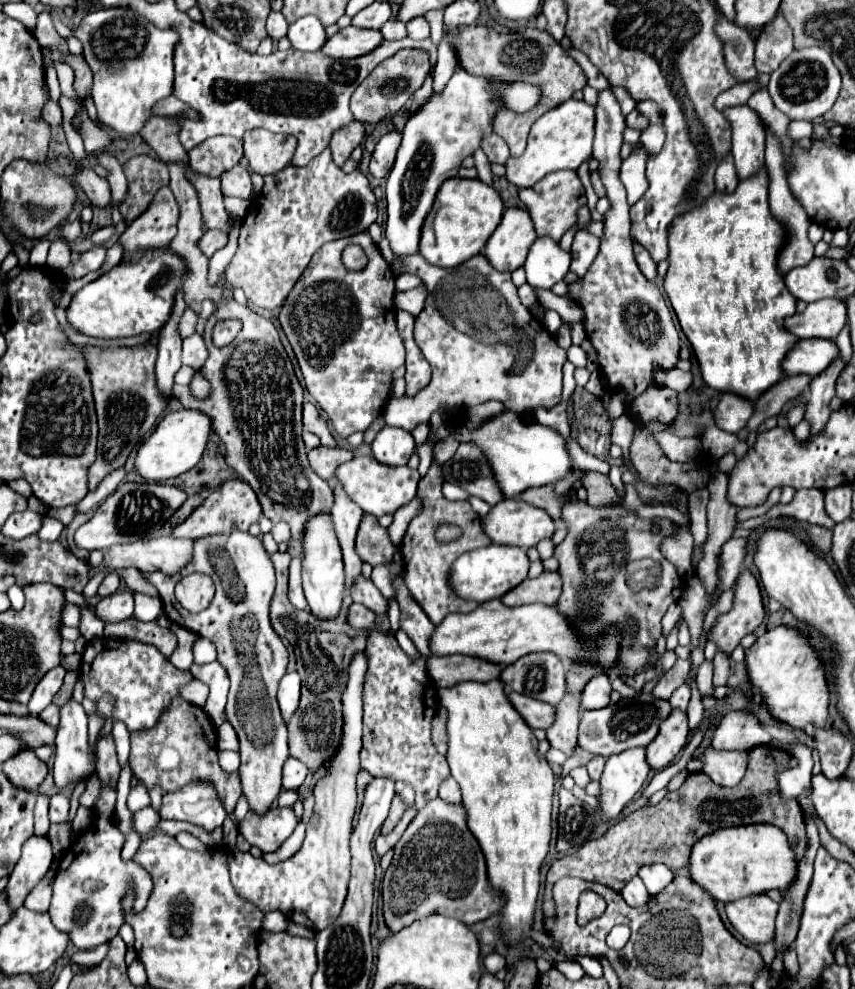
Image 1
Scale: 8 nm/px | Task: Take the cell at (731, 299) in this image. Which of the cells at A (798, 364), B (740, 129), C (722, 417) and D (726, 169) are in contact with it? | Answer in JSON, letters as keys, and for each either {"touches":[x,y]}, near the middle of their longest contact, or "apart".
{"A":{"touches":[785,356]},"B":{"touches":[752,175]},"C":{"touches":[737,395]},"D":{"touches":[729,192]}}

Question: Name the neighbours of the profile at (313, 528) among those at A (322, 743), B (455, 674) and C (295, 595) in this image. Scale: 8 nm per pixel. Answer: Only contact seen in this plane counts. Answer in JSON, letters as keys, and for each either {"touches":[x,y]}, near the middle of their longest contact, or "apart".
{"A":{"touches":[330,617]},"B":"apart","C":{"touches":[301,578]}}

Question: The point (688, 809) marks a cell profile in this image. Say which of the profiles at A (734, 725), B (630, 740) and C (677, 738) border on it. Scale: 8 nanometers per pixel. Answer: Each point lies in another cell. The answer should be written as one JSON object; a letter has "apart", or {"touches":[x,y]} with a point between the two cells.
{"A":{"touches":[759,746]},"B":"apart","C":"apart"}

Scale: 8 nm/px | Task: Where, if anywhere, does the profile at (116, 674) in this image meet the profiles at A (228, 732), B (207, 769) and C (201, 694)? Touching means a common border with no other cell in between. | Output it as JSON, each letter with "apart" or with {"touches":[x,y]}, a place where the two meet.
{"A":"apart","B":{"touches":[157,718]},"C":{"touches":[183,684]}}

